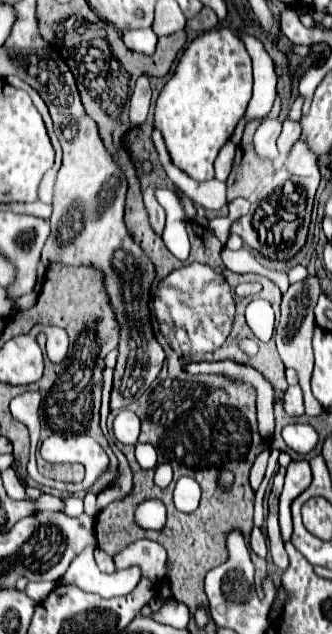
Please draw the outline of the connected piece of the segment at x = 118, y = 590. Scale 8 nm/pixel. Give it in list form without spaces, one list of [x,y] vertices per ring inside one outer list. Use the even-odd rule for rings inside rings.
[[[90,550],[82,552],[80,558],[76,558],[66,574],[62,576],[62,584],[72,584],[78,586],[80,590],[99,594],[103,598],[112,596],[124,596],[130,590],[136,588],[140,580],[140,568],[128,568],[128,570],[118,570],[114,574],[104,574],[98,570],[94,556]]]

